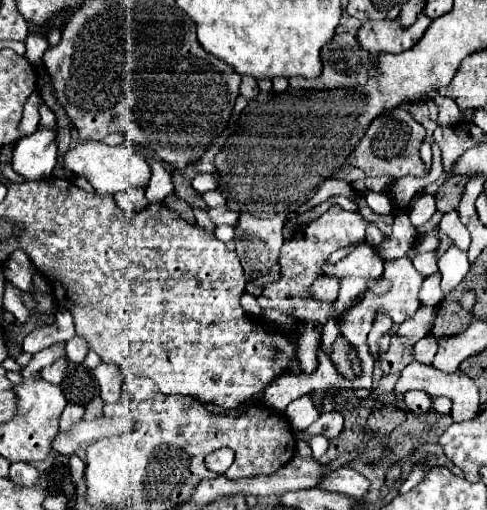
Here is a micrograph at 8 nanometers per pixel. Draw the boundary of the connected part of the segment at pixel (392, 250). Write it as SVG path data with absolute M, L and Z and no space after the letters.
M399 212L395 214L393 232L381 244L377 244L377 254L383 260L395 260L395 258L407 256L415 244L415 238L417 238L417 232L409 222L407 212Z

